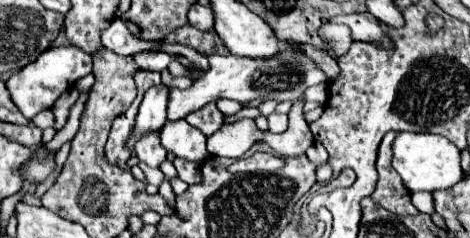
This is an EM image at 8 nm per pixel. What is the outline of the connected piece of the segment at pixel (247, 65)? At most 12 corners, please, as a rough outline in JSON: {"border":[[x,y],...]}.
{"border":[[294,41],[266,59],[212,55],[186,91],[170,89],[168,119],[220,97],[296,101],[326,83]]}

